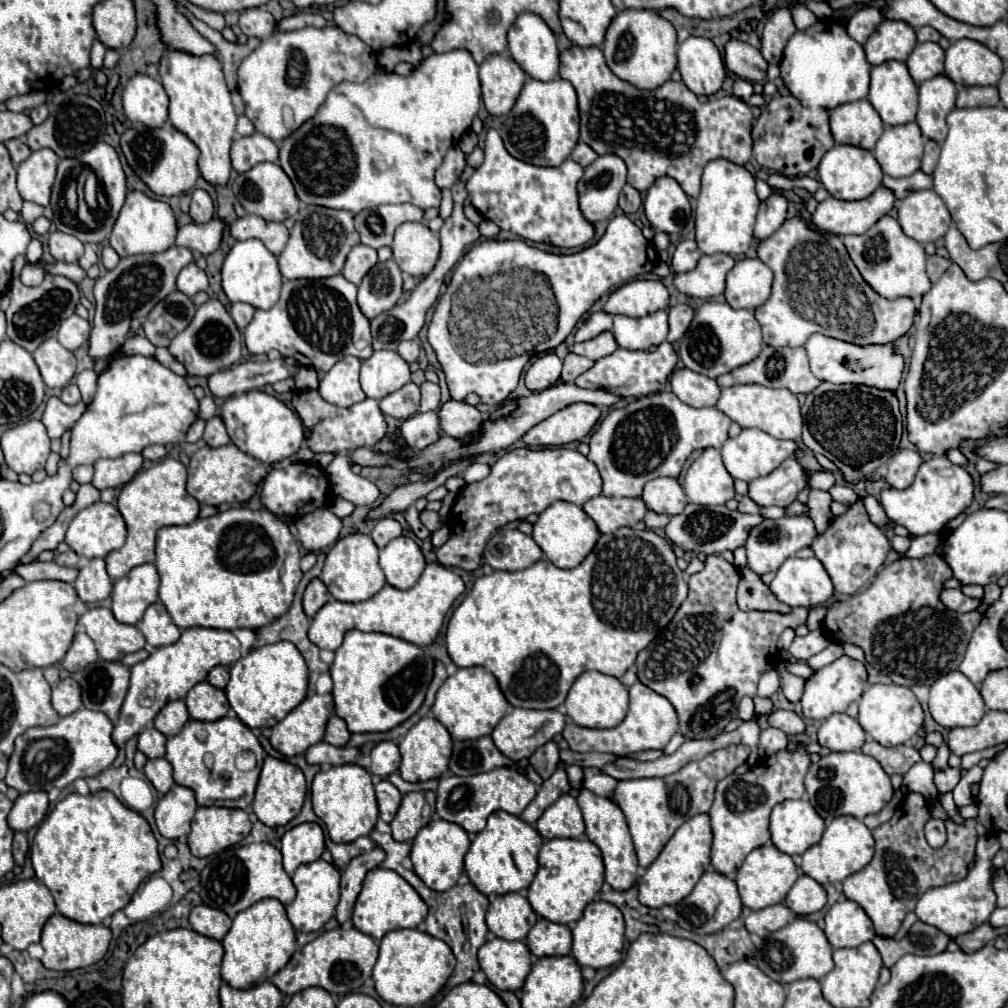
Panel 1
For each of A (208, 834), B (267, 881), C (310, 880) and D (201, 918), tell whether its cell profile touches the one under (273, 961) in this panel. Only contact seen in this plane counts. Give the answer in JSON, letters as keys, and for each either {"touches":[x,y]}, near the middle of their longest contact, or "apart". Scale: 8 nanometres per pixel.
{"A":"apart","B":{"touches":[260,900]},"C":{"touches":[289,919]},"D":{"touches":[228,930]}}

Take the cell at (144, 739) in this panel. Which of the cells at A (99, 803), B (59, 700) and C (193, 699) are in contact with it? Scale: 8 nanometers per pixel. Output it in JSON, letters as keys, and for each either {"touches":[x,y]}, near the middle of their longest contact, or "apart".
{"A":"apart","B":"apart","C":"apart"}

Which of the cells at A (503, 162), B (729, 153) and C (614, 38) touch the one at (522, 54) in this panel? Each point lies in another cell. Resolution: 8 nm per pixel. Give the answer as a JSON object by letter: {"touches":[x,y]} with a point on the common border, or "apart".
{"A":"apart","B":{"touches":[558,64]},"C":"apart"}

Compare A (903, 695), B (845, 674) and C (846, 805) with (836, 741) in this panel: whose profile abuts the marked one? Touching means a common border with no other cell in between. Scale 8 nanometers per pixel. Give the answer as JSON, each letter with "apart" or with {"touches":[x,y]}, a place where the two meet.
{"A":{"touches":[862,728]},"B":{"touches":[832,714]},"C":{"touches":[845,751]}}

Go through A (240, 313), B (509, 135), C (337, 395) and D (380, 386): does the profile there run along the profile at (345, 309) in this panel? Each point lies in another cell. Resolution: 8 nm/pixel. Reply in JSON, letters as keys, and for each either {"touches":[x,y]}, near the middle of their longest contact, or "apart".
{"A":{"touches":[250,320]},"B":"apart","C":{"touches":[342,358]},"D":{"touches":[369,357]}}

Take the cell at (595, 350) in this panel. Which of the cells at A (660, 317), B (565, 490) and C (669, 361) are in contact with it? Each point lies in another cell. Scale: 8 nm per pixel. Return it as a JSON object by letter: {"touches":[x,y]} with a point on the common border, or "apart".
{"A":{"touches":[615,339]},"B":"apart","C":{"touches":[607,354]}}

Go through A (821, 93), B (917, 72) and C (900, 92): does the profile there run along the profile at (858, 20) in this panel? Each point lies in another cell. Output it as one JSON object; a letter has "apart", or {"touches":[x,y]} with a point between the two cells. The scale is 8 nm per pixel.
{"A":{"touches":[851,36]},"B":"apart","C":"apart"}

